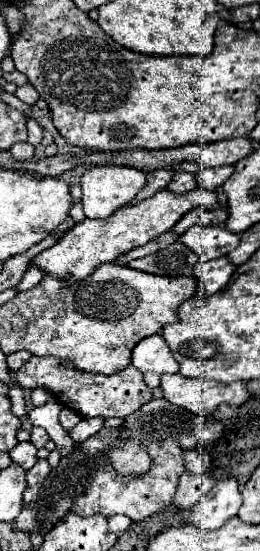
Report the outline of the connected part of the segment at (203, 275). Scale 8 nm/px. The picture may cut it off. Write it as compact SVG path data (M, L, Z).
M224 255L220 259L212 259L206 263L198 263L196 265L196 277L202 283L202 293L204 295L214 295L220 289L224 289L234 273L234 265L230 263L230 259Z

